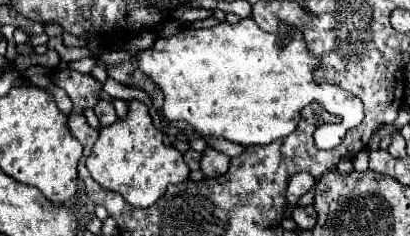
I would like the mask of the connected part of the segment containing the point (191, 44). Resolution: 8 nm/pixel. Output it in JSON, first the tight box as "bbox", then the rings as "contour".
{"bbox":[134,18,364,146],"contour":[[[244,18],[238,24],[222,22],[214,28],[202,30],[186,28],[174,36],[158,38],[150,50],[138,54],[134,66],[142,70],[162,90],[164,94],[162,112],[168,120],[172,122],[184,120],[200,136],[226,138],[240,146],[270,144],[278,138],[286,138],[296,130],[300,112],[310,102],[318,102],[326,108],[326,112],[340,116],[344,128],[348,130],[358,126],[364,118],[362,102],[354,98],[350,92],[338,86],[314,82],[312,72],[318,66],[318,60],[306,50],[302,34],[298,34],[296,40],[292,40],[288,46],[280,46],[280,36],[260,30],[252,18]]]}

